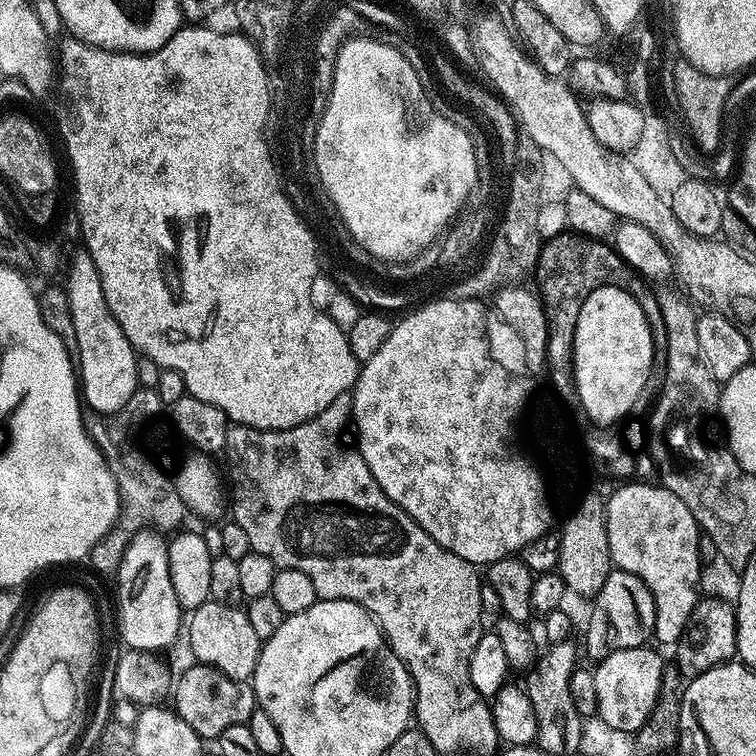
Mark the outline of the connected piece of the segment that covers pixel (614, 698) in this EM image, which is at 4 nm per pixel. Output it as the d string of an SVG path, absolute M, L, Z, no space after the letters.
M652 646L618 650L595 665L592 677L594 690L598 690L596 716L606 722L606 726L636 734L650 718L666 671L663 658L655 650Z

